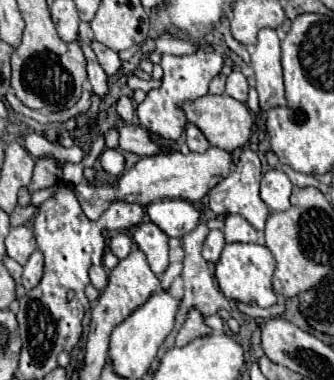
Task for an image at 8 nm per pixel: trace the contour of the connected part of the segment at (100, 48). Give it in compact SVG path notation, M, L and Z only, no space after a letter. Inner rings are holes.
M92 41L90 47L92 47L92 51L96 53L98 63L100 63L102 69L106 71L106 75L108 75L108 77L116 75L118 69L120 69L120 57L118 57L118 53L112 51L112 49L108 49L106 45L102 45L102 43L98 43L98 41Z

